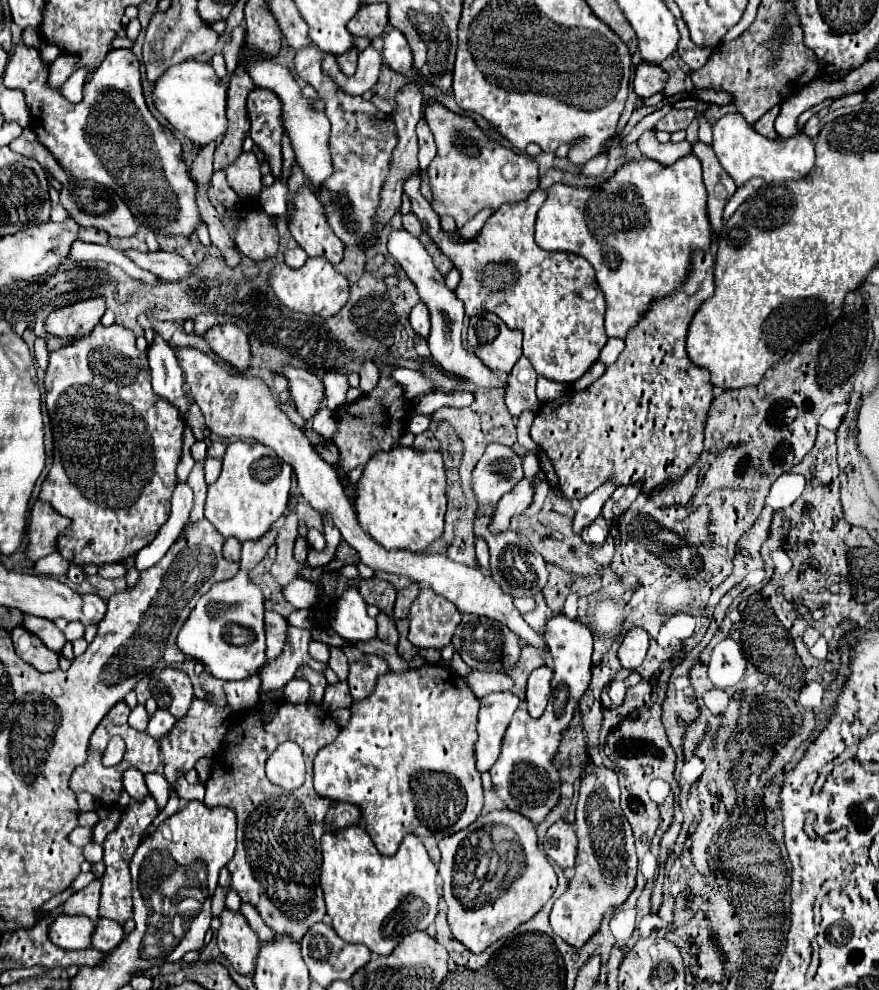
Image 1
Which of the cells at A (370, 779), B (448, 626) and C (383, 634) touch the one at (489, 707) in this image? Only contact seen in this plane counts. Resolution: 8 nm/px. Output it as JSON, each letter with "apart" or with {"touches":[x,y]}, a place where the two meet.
{"A":{"touches":[475,737]},"B":"apart","C":"apart"}

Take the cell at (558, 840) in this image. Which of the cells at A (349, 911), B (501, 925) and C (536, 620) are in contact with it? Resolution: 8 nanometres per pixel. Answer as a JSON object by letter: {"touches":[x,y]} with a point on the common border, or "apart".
{"A":"apart","B":{"touches":[546,854]},"C":"apart"}

